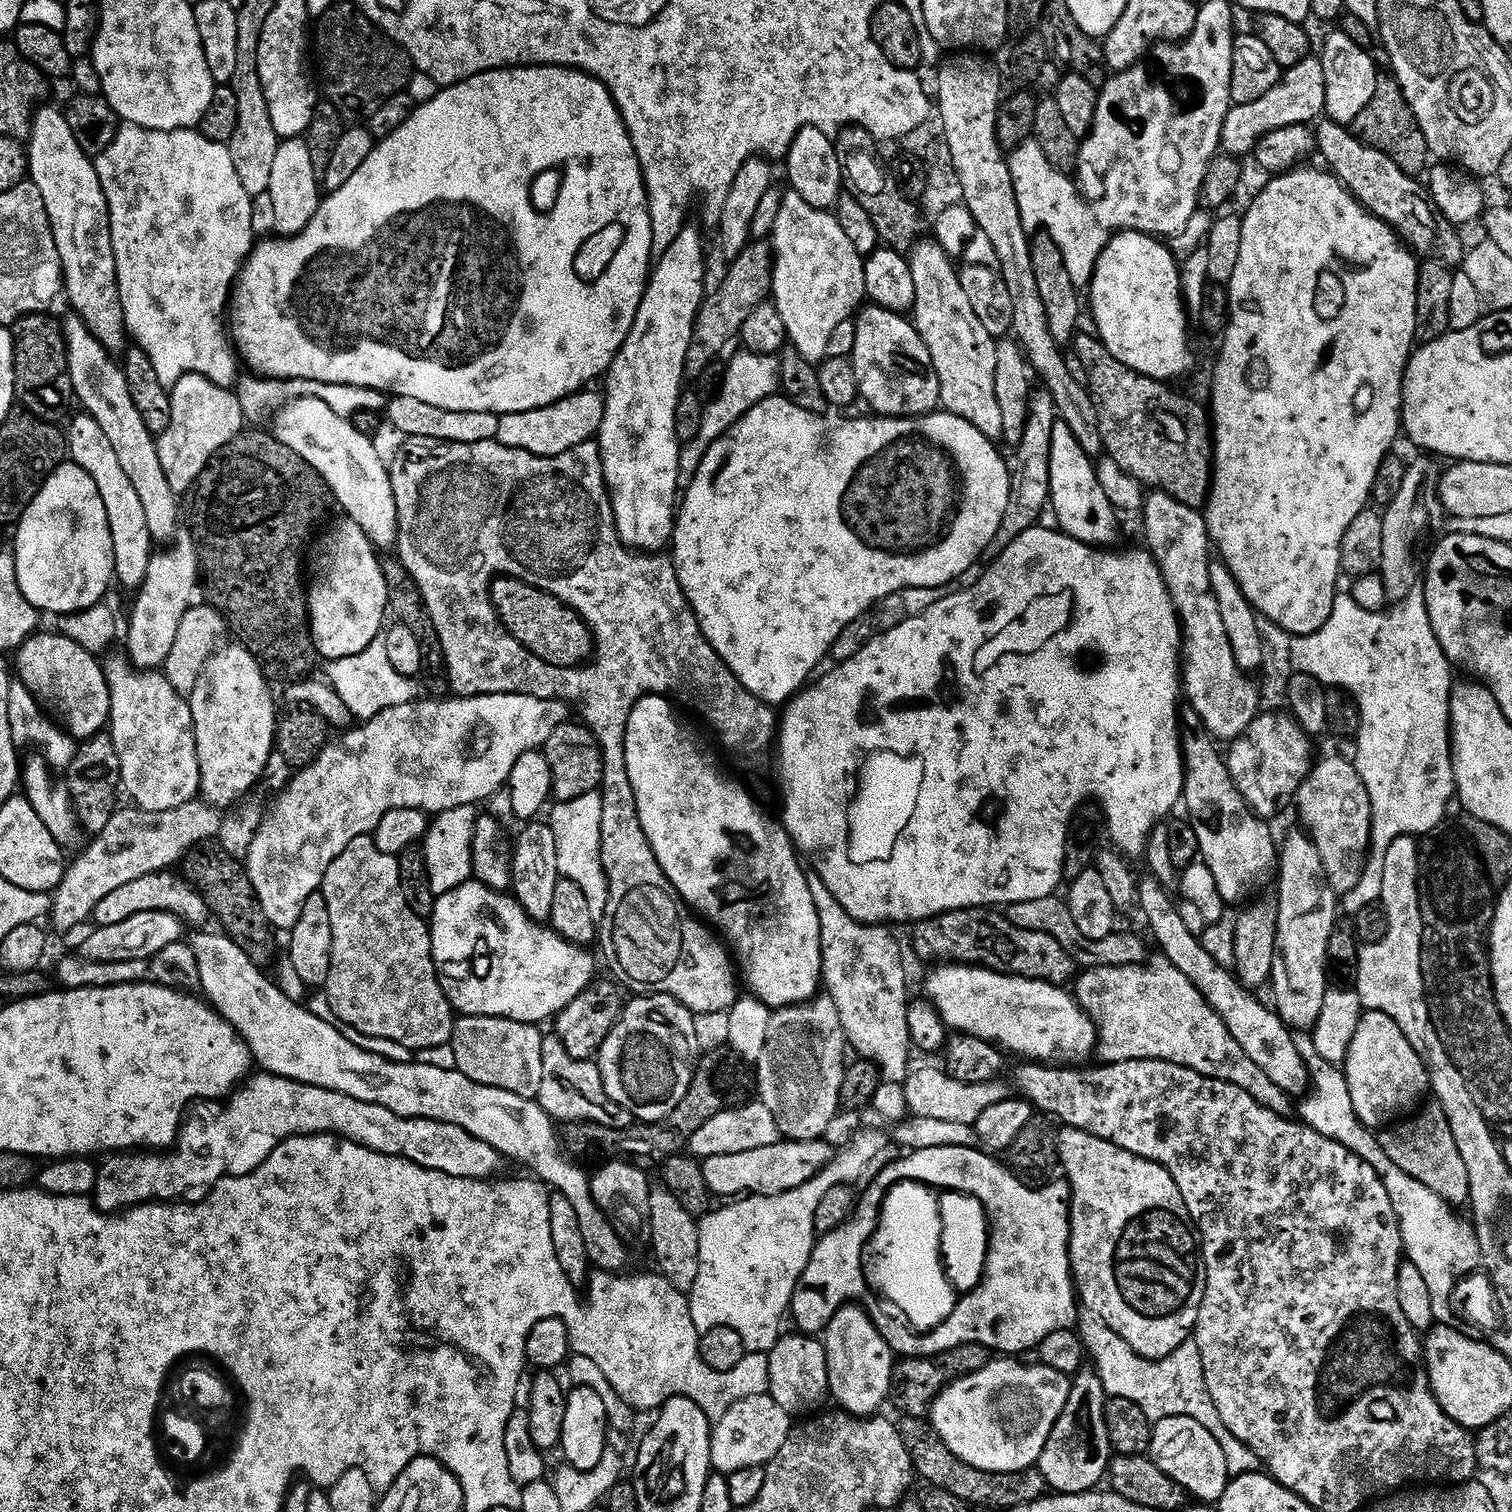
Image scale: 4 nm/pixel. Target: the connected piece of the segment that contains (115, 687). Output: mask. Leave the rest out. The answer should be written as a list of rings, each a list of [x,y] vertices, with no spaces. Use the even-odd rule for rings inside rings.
[[[109,655],[103,661],[104,677],[110,690],[110,735],[118,750],[120,783],[131,802],[142,811],[173,810],[200,796],[200,767],[196,749],[196,729],[192,727],[192,705],[170,686],[163,671],[141,671],[127,655]]]

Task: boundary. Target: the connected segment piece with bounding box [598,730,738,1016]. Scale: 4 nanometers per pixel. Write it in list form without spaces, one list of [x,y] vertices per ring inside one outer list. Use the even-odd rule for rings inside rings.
[[[616,730],[604,732],[602,736],[608,736],[608,749],[604,752],[604,777],[601,778],[598,789],[602,800],[600,852],[609,882],[609,904],[606,906],[605,921],[607,926],[612,927],[612,952],[616,955],[621,970],[634,983],[641,984],[644,987],[641,989],[651,990],[661,996],[673,996],[693,1014],[701,1012],[708,1016],[711,1012],[727,1013],[738,999],[738,972],[733,957],[714,935],[713,929],[697,919],[670,878],[666,878],[662,866],[658,866],[658,858],[654,858],[654,850],[638,818],[638,802],[634,798],[634,786],[630,786],[630,774],[626,770],[624,740],[616,740]]]

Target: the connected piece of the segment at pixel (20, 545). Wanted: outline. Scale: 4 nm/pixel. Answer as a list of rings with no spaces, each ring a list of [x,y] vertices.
[[[57,464],[14,531],[17,584],[41,613],[85,611],[105,599],[108,583],[113,583],[116,574],[114,546],[118,540],[110,530],[106,502],[81,464]]]

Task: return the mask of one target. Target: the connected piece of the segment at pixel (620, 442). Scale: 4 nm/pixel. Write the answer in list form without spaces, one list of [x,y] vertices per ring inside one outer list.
[[[685,226],[678,234],[678,238],[674,238],[674,242],[670,247],[665,252],[659,253],[648,278],[648,289],[644,291],[644,297],[638,306],[638,314],[634,318],[634,326],[630,330],[626,342],[620,347],[620,352],[614,358],[614,362],[607,370],[606,381],[608,380],[608,389],[603,389],[602,392],[604,397],[604,417],[602,418],[598,443],[600,445],[602,466],[604,467],[604,481],[608,484],[608,492],[612,495],[612,509],[614,510],[616,529],[620,535],[620,540],[625,548],[633,549],[640,554],[656,554],[671,545],[672,530],[676,523],[678,511],[678,493],[681,491],[678,486],[678,466],[680,465],[680,449],[682,445],[674,430],[674,414],[678,410],[678,402],[682,395],[680,383],[685,383],[686,380],[684,367],[688,365],[688,351],[694,334],[694,322],[706,295],[706,289],[704,289],[704,240],[700,237],[699,230],[692,227]]]

